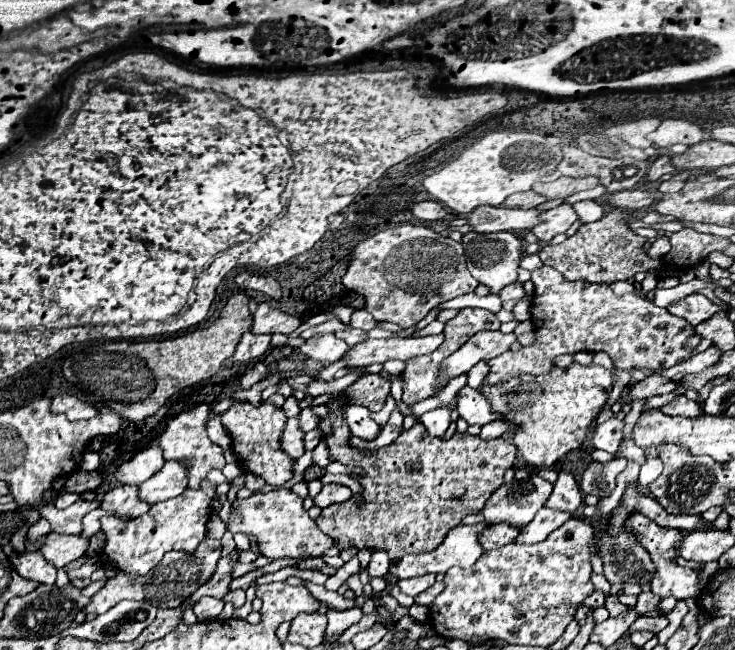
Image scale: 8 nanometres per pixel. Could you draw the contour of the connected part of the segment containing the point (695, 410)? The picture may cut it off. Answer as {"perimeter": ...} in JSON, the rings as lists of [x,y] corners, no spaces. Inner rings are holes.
{"perimeter":[[[677,396],[673,402],[665,404],[661,408],[663,414],[669,414],[669,416],[701,416],[703,410],[697,406],[697,402],[693,400],[687,400],[685,396]]]}

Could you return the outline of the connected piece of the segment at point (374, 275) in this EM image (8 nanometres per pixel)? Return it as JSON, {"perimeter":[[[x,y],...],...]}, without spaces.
{"perimeter":[[[397,224],[395,228],[381,230],[375,236],[359,242],[349,260],[349,268],[343,276],[343,286],[353,290],[355,294],[365,298],[365,310],[377,322],[393,322],[401,328],[411,328],[419,320],[423,320],[435,306],[453,300],[461,294],[473,292],[477,288],[477,280],[469,274],[463,252],[463,244],[455,242],[439,232],[423,226],[423,224]]]}

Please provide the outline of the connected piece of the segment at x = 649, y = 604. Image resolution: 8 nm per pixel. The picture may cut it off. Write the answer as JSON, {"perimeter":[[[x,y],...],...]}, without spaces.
{"perimeter":[[[643,592],[643,594],[639,596],[635,608],[637,608],[639,614],[647,614],[647,612],[653,612],[653,610],[657,608],[657,604],[659,604],[659,598],[653,596],[653,592]]]}

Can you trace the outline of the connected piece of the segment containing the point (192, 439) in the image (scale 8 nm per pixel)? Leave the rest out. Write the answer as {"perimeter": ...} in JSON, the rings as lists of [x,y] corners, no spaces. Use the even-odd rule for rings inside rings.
{"perimeter":[[[205,403],[199,404],[197,408],[181,412],[179,416],[175,416],[167,424],[163,436],[159,438],[159,446],[163,448],[165,460],[179,460],[179,462],[189,464],[189,488],[193,488],[193,490],[201,488],[201,482],[203,482],[203,478],[207,476],[209,470],[225,466],[223,450],[209,440],[209,436],[205,432],[205,426],[203,426],[205,419],[209,416],[209,412],[210,406]]]}

